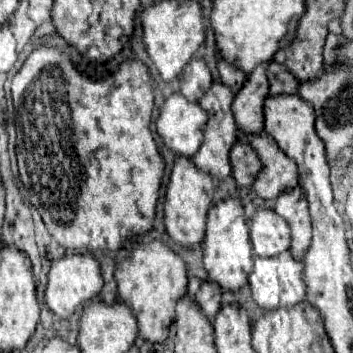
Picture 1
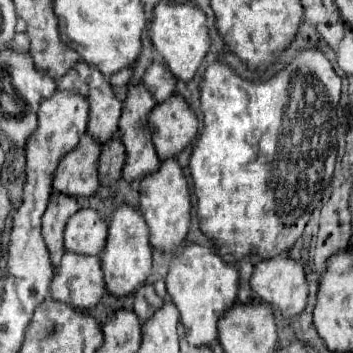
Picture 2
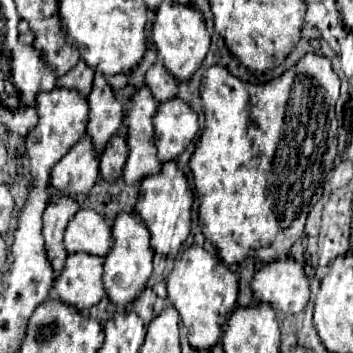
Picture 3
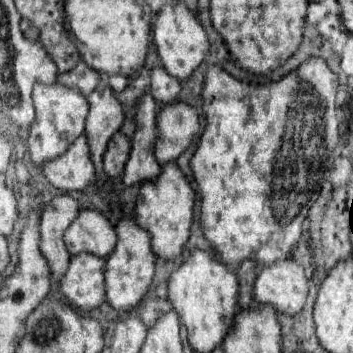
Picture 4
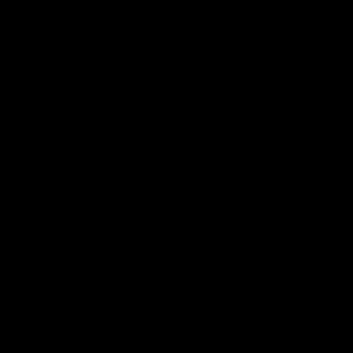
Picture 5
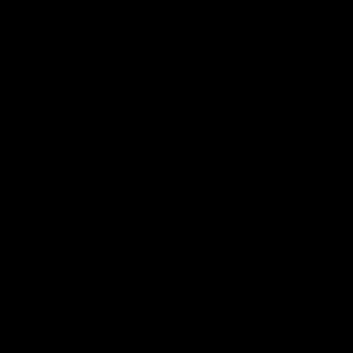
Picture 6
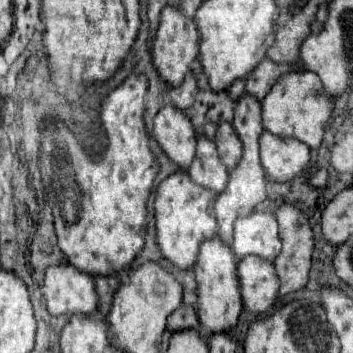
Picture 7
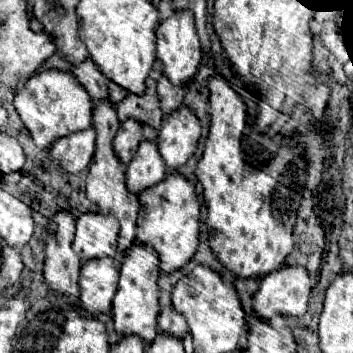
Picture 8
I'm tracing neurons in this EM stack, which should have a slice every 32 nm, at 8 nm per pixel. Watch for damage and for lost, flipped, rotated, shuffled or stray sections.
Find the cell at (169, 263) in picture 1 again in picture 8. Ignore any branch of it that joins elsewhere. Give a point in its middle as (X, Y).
(212, 309)

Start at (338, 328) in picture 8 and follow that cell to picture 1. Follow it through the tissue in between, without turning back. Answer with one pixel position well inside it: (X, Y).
(4, 291)

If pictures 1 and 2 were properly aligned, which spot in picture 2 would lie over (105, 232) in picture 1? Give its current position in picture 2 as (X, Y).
(247, 232)

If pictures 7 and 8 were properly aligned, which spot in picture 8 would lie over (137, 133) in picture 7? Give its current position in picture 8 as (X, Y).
(215, 133)

